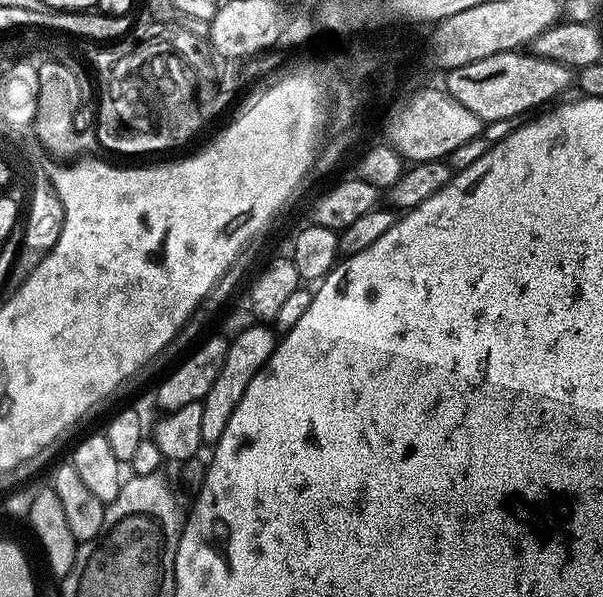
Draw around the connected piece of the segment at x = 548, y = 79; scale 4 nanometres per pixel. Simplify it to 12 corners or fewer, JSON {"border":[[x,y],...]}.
{"border":[[520,51],[447,70],[484,123],[555,97],[569,70]]}

